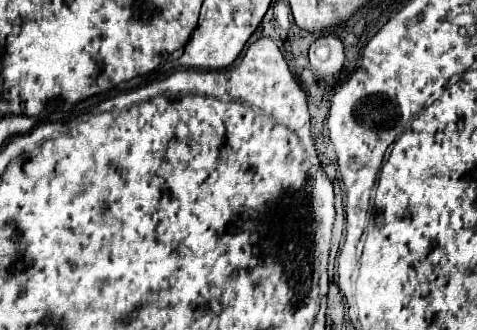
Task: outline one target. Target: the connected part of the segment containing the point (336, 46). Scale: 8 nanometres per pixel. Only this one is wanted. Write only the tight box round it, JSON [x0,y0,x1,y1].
[310,35,344,79]

